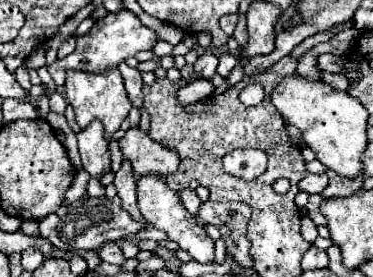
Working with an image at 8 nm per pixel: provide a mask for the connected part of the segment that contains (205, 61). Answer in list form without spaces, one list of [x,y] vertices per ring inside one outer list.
[[[203,53],[195,65],[193,65],[195,73],[199,73],[205,79],[211,79],[217,73],[217,57],[213,53]]]

